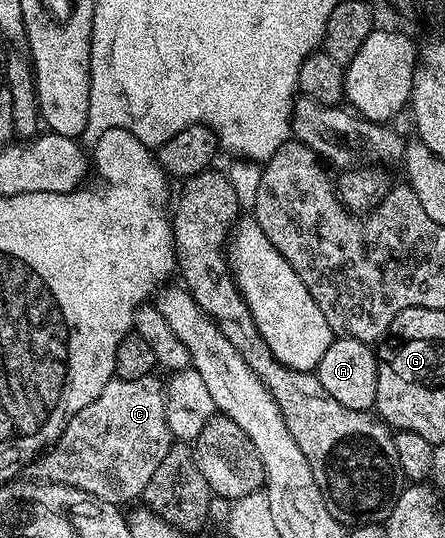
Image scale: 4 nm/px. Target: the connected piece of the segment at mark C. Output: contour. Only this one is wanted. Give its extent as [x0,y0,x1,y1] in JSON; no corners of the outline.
[38,375,173,507]

